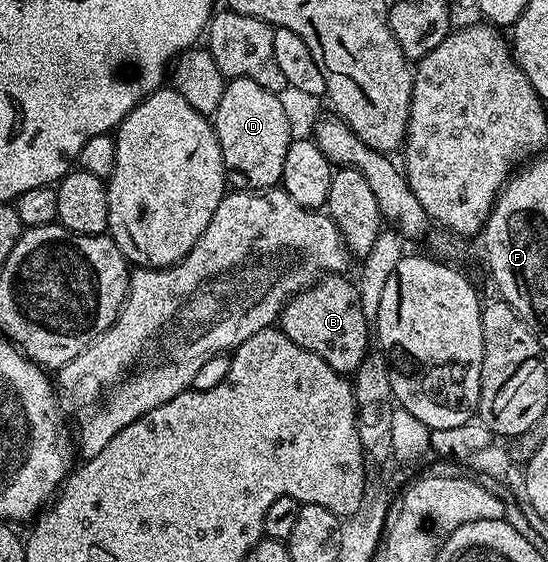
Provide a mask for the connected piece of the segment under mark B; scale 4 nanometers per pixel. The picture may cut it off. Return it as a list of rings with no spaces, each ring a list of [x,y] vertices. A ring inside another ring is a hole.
[[[328,274],[314,286],[302,290],[288,302],[277,319],[285,336],[301,348],[321,356],[329,368],[344,376],[354,375],[369,351],[367,344],[367,322],[361,310],[359,288],[354,281],[340,274]]]

